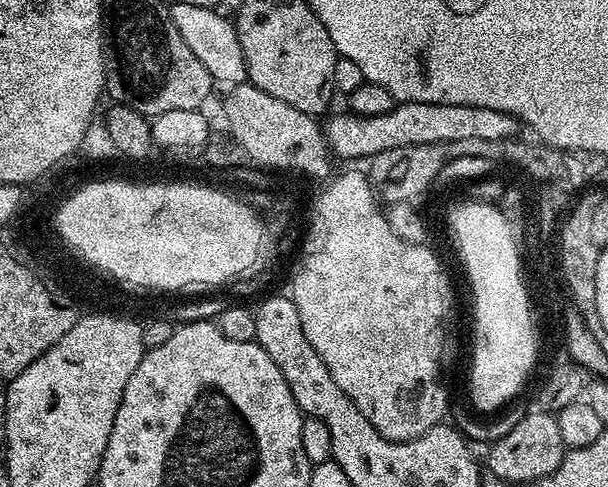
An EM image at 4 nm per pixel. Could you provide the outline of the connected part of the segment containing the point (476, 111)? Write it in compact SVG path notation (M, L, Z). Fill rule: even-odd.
M437 102L396 103L393 110L376 116L356 116L343 110L340 116L325 124L328 149L343 160L366 161L385 150L397 150L401 146L425 146L442 144L448 146L465 139L485 139L490 142L507 142L521 124L514 116L501 110L489 110L485 106L461 106L460 104L438 104Z

